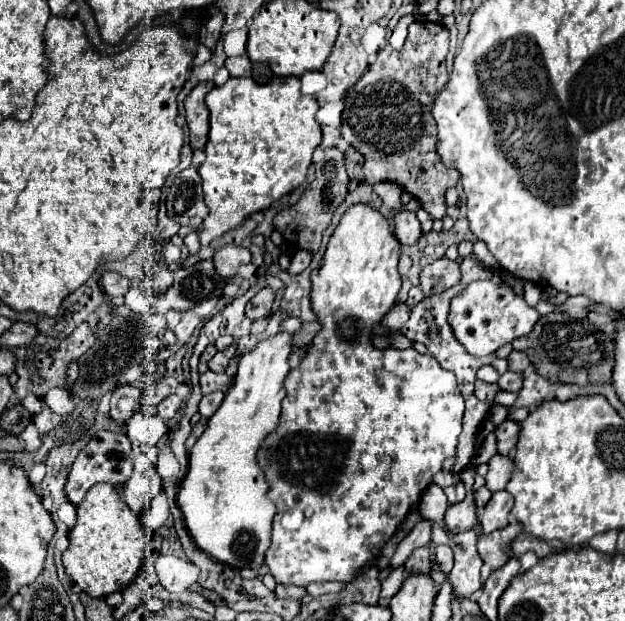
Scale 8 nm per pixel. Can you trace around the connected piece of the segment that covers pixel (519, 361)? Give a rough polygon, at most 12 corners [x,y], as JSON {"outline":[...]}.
{"outline":[[513,351],[509,371],[523,373],[531,365],[527,355]]}

